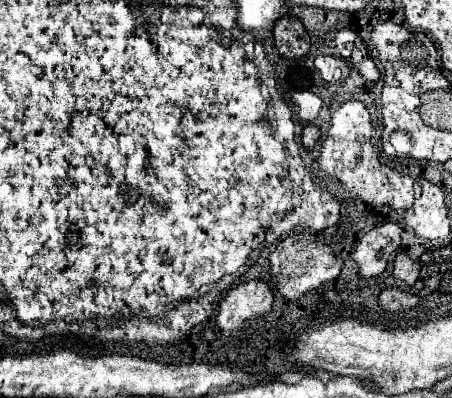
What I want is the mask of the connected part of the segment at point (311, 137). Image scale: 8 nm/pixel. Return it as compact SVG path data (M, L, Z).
M306 124L304 132L302 132L302 144L304 144L304 148L312 150L314 144L318 142L318 138L320 138L320 130L316 126L312 126L312 124Z

